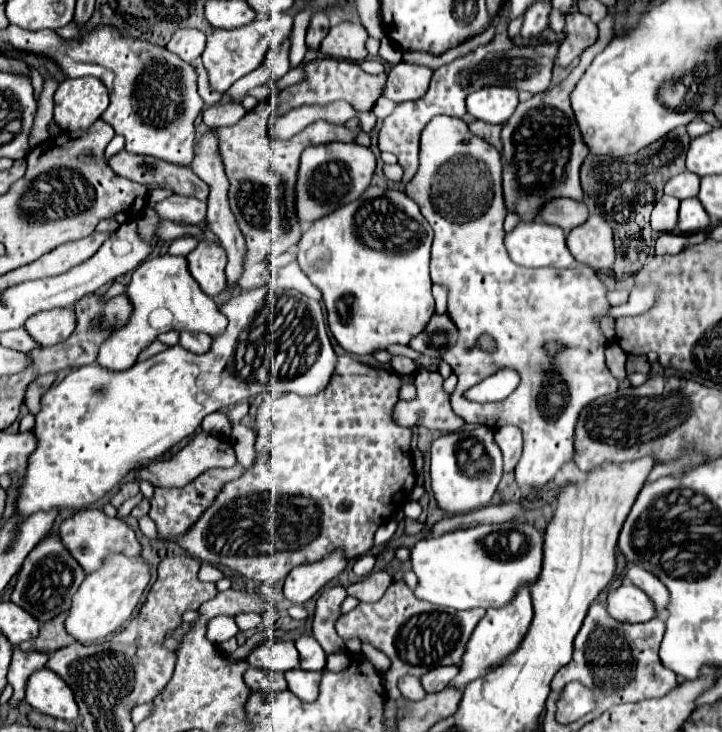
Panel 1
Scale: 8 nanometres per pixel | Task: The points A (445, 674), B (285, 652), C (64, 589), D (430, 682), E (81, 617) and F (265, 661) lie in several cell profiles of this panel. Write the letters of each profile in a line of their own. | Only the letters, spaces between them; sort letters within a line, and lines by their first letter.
A D
B F
C
E

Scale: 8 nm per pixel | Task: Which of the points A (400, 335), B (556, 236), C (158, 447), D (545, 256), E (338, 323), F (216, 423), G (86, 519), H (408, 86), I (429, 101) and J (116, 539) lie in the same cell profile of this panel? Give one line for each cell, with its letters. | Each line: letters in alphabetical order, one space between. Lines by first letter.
A E
B D
C
F
G J
H
I

